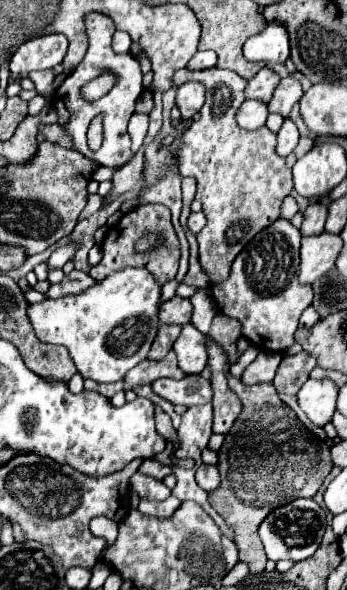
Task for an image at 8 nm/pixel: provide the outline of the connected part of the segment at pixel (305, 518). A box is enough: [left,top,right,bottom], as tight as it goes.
[259,499,327,561]

